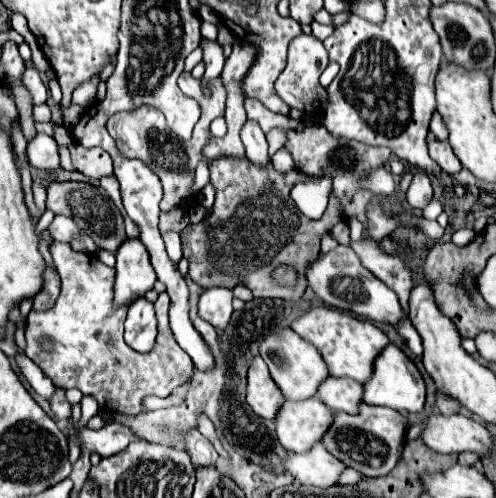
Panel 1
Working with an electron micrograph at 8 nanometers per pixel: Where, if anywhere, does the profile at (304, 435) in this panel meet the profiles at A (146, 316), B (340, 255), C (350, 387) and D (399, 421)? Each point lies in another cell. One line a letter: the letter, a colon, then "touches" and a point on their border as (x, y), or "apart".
A: apart
B: apart
C: touches (325, 404)
D: touches (329, 428)

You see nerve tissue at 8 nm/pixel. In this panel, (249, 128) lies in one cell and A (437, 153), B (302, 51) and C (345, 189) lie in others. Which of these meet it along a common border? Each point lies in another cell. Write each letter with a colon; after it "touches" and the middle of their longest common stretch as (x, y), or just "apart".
A: apart
B: apart
C: touches (257, 123)

